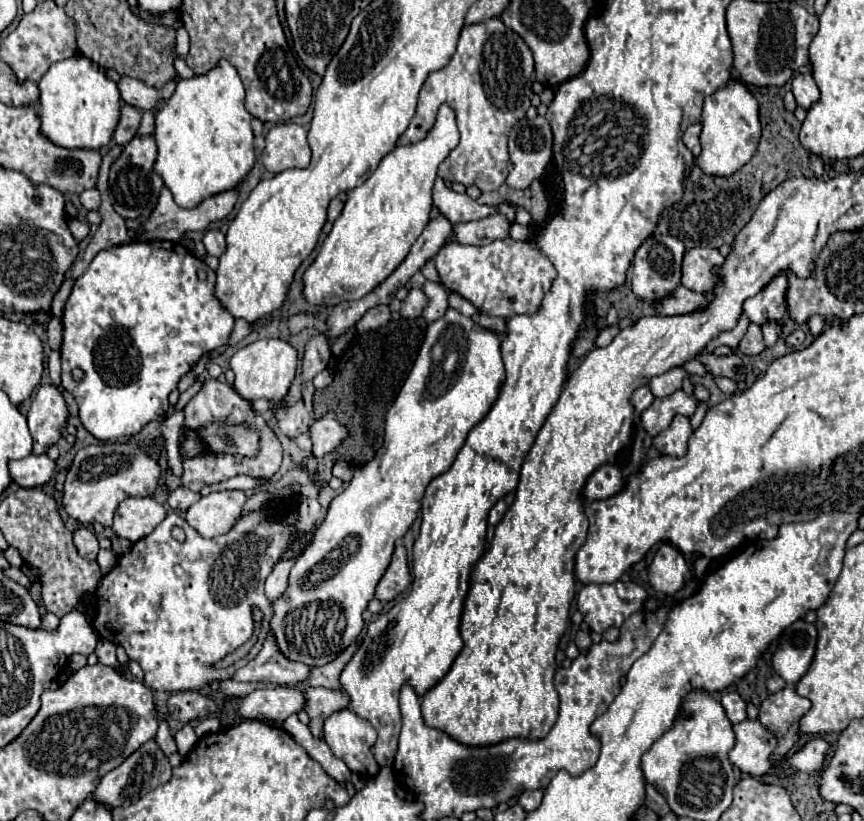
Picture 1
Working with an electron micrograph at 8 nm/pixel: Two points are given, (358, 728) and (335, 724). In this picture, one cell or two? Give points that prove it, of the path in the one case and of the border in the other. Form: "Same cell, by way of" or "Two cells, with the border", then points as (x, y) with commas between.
Same cell, by way of (346, 727)

